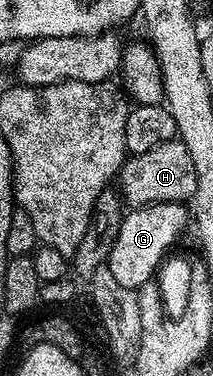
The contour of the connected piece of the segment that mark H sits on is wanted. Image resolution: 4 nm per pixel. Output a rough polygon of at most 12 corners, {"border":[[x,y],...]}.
{"border":[[180,138],[121,165],[130,209],[195,194],[195,166]]}

